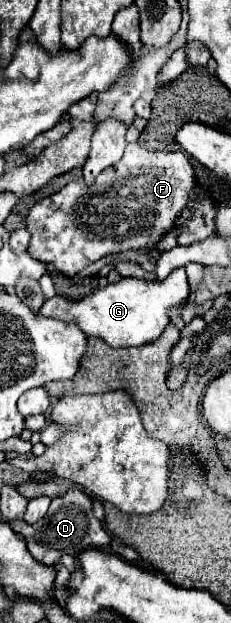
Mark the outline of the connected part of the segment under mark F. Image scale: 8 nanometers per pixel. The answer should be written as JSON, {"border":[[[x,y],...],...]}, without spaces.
{"border":[[[127,144],[125,156],[113,168],[103,170],[91,188],[83,188],[83,178],[67,184],[57,194],[37,202],[27,216],[27,230],[31,232],[29,254],[35,260],[53,264],[65,276],[79,274],[85,266],[97,262],[107,254],[125,250],[139,250],[155,246],[171,228],[171,220],[181,214],[187,202],[187,188],[195,180],[195,160],[181,150],[175,152],[147,152],[139,144]]]}

